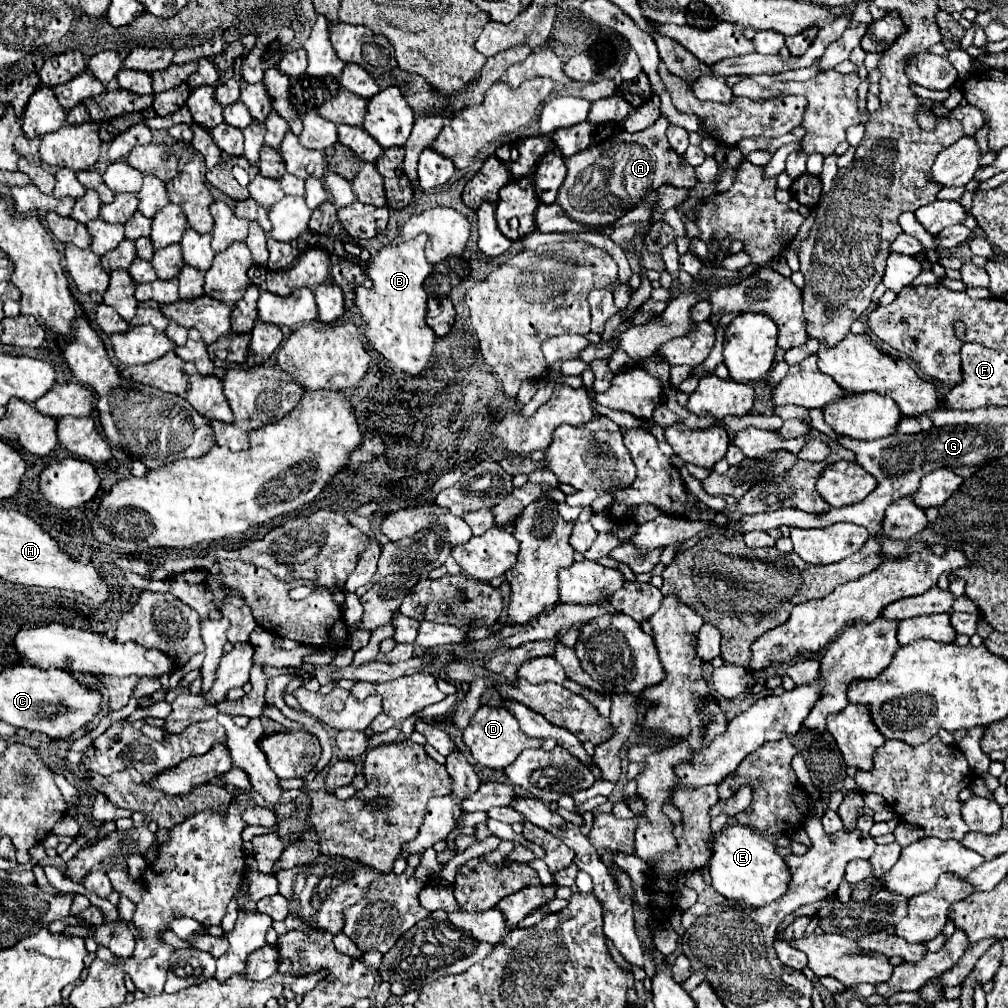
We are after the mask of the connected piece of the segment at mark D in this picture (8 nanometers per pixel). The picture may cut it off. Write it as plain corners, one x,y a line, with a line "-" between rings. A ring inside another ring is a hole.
480,706
476,710
476,714
472,716
468,728
464,730
464,744
470,748
474,760
486,768
506,768
510,766
518,754
526,748
534,748
536,740
526,736
520,726
518,720
506,710
506,708
496,708
496,706

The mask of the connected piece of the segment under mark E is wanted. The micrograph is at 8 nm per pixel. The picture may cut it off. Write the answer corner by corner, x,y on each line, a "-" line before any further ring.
726,824
718,832
710,834
708,846
712,850
712,856
708,860
712,886
718,894
742,900
750,906
764,906
780,898
788,890
790,870
784,858
776,854
776,846
768,838
754,832
752,828
740,824

